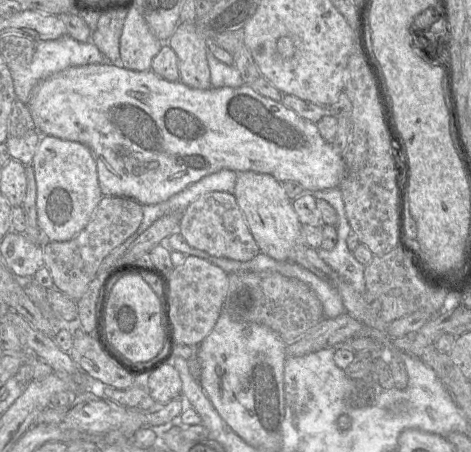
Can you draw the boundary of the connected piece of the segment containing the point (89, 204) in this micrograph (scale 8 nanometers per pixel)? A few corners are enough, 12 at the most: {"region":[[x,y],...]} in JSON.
{"region":[[42,135],[32,167],[46,241],[68,241],[103,194],[92,151]]}

